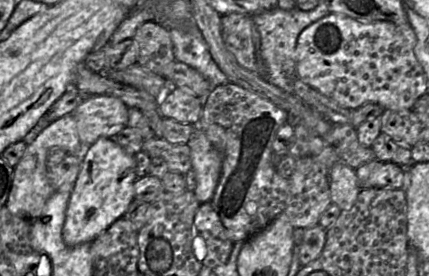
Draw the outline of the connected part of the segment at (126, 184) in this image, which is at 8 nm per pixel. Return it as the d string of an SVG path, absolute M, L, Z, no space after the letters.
M98 138L84 149L82 156L62 229L63 241L70 247L92 242L113 222L123 217L134 199L134 183L137 179L134 155L125 152L111 138Z

